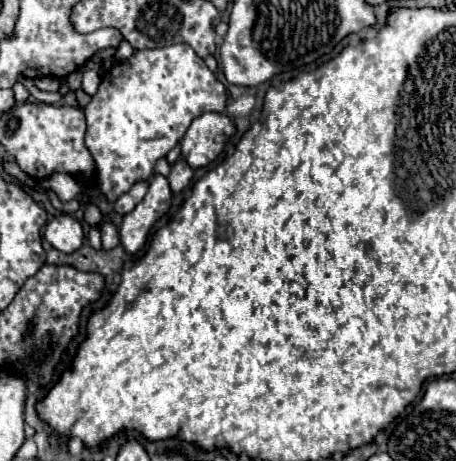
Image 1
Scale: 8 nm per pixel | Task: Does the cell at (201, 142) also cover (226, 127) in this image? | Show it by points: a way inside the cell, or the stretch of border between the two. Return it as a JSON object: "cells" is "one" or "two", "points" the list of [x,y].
{"cells":"one","points":[[207,121]]}

